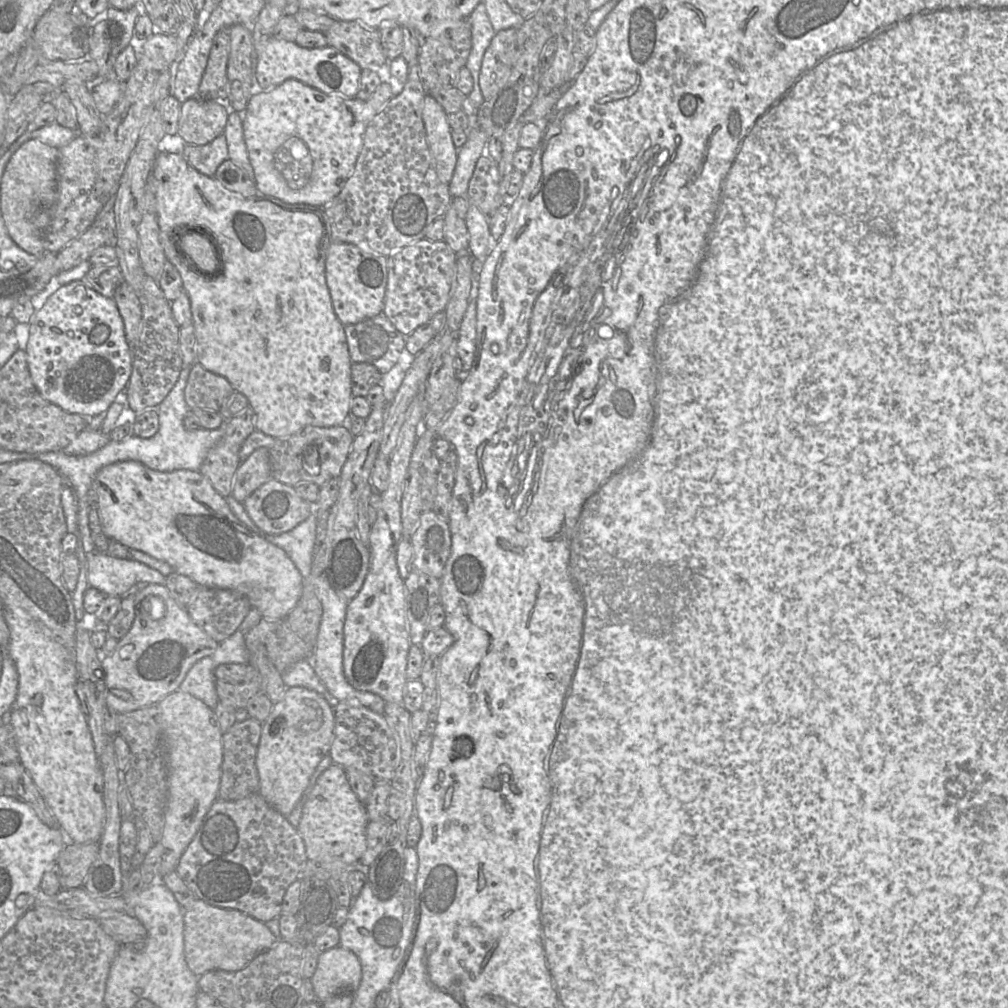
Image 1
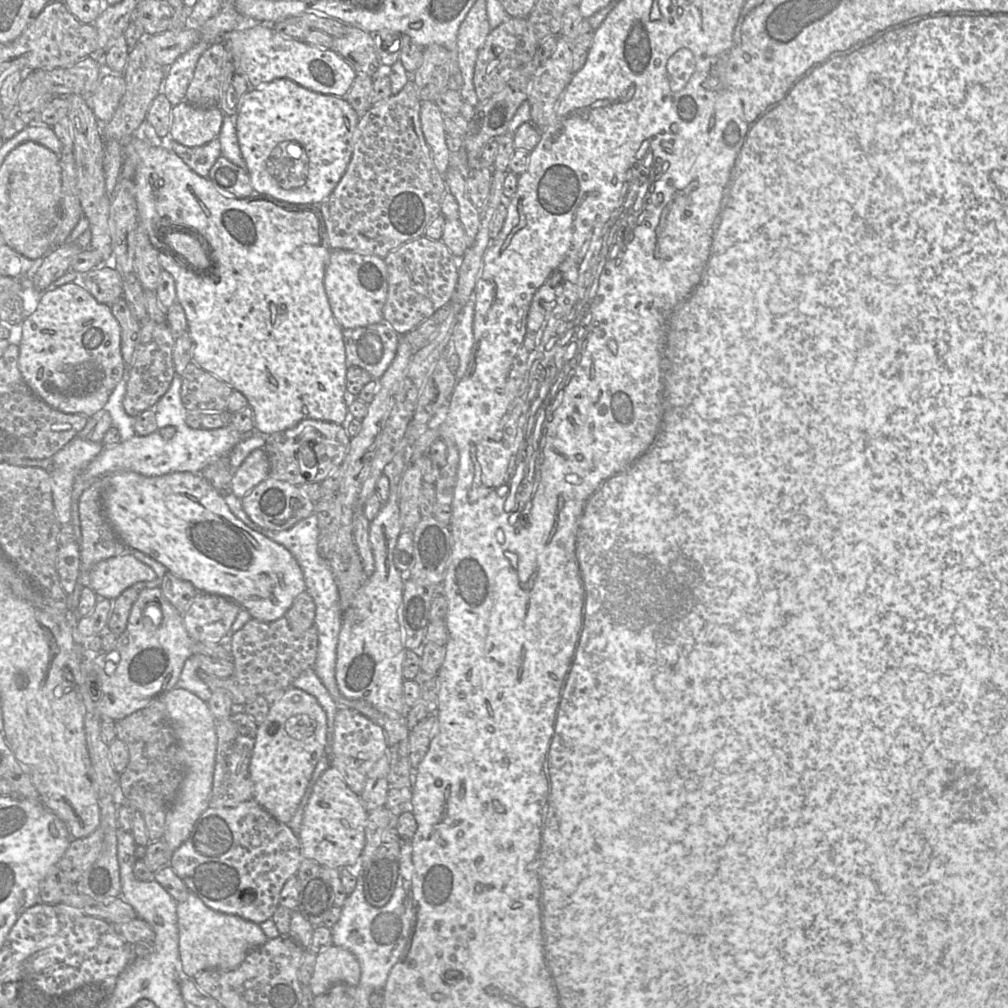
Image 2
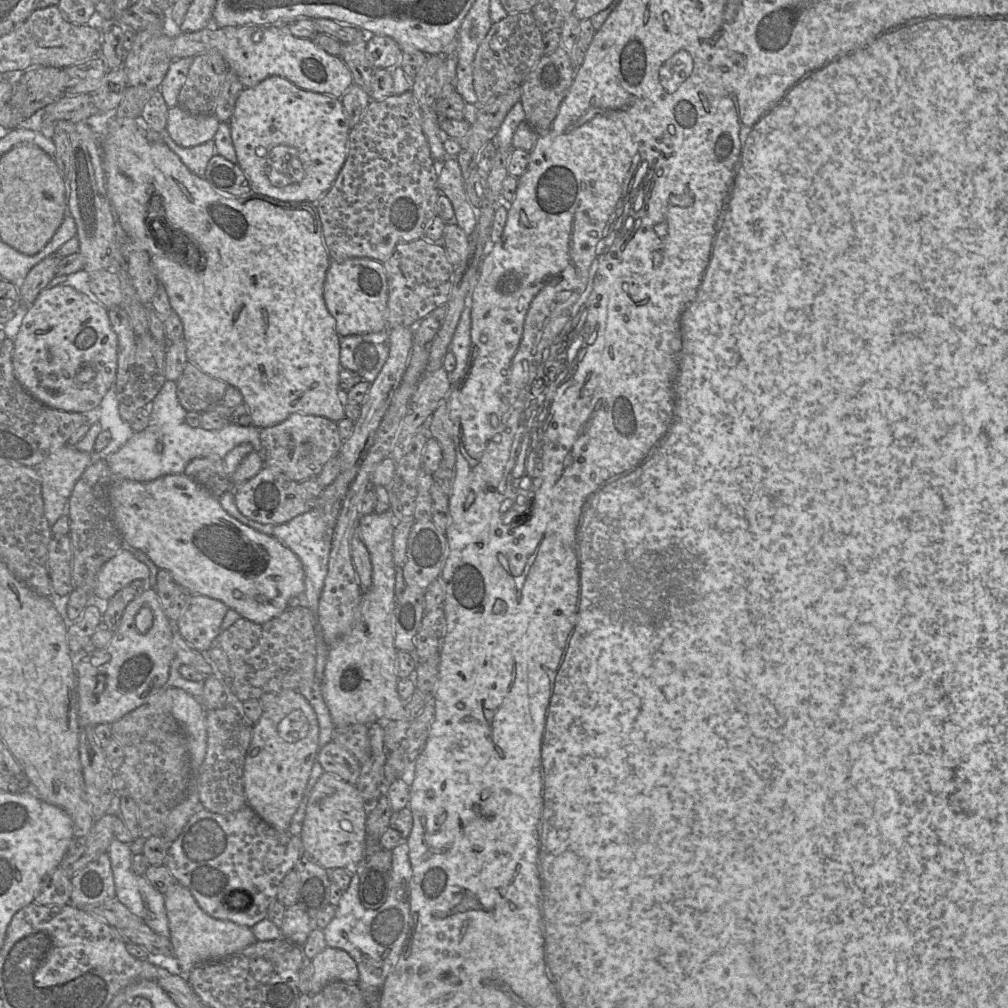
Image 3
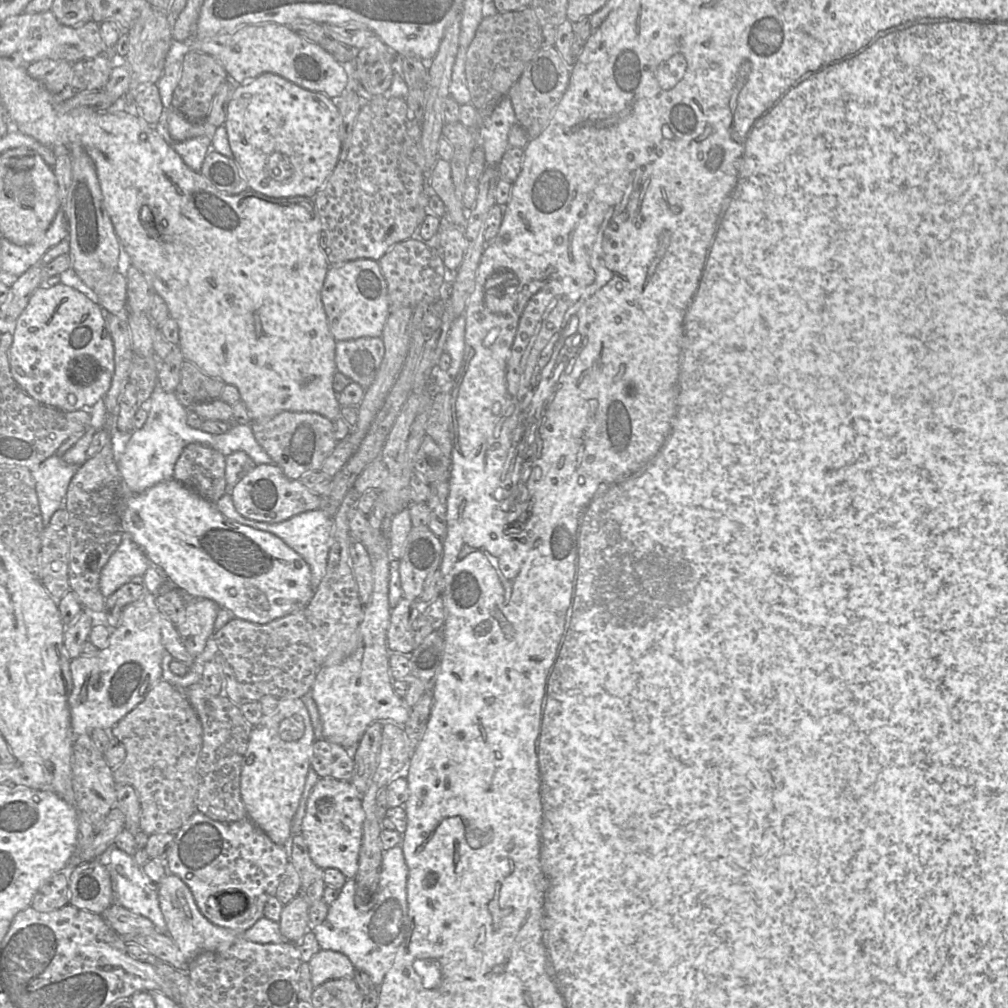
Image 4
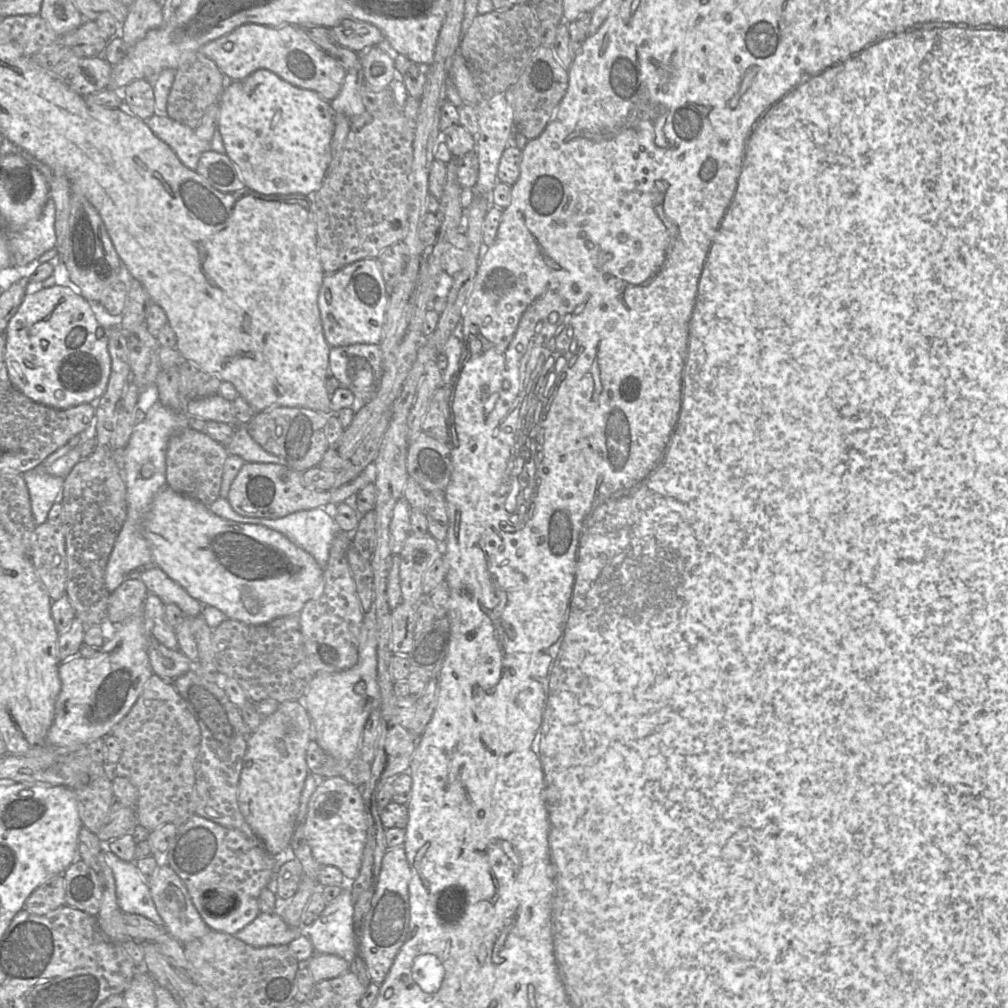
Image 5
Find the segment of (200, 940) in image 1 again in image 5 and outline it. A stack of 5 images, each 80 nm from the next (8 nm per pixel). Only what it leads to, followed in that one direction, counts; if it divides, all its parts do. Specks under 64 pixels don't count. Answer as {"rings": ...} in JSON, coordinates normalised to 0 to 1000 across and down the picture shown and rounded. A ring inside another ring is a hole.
{"rings":[[[160,854],[147,874],[155,903],[162,913],[162,919],[170,930],[184,937],[199,931],[209,924],[193,901],[184,877],[167,858]]]}

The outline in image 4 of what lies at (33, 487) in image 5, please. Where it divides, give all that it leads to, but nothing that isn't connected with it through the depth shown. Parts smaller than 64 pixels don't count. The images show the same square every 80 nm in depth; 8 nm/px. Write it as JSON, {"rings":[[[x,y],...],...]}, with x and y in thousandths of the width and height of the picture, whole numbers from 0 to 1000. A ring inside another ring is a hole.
{"rings":[[[54,450],[31,466],[44,523],[49,522],[52,511],[63,498],[68,479],[78,462],[67,460]]]}

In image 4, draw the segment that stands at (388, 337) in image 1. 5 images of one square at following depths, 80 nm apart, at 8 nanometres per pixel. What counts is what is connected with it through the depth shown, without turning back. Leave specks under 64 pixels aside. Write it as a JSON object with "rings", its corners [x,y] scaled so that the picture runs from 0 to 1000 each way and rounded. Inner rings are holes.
{"rings":[[[379,334],[333,338],[332,361],[349,379],[364,386],[371,378],[381,354]]]}

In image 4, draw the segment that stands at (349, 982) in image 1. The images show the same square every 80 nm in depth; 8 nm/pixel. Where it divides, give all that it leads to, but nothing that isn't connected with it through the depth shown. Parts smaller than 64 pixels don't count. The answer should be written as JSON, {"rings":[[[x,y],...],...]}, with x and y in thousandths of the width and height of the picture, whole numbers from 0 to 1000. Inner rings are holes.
{"rings":[[[317,941],[306,956],[312,980],[328,971],[351,970],[353,964],[343,947],[329,942]]]}

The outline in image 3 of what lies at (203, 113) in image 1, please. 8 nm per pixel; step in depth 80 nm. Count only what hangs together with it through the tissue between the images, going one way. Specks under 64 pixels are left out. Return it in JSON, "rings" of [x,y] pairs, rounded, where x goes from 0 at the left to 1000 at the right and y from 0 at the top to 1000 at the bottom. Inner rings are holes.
{"rings":[[[174,105],[167,109],[165,129],[177,144],[191,146],[212,138],[217,123],[212,113],[191,114]]]}

